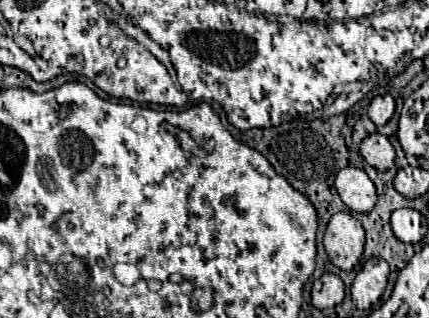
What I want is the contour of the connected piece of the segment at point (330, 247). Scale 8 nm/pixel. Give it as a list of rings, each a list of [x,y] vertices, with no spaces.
[[[336,212],[324,234],[324,248],[334,266],[352,270],[364,252],[364,228],[348,212]]]

